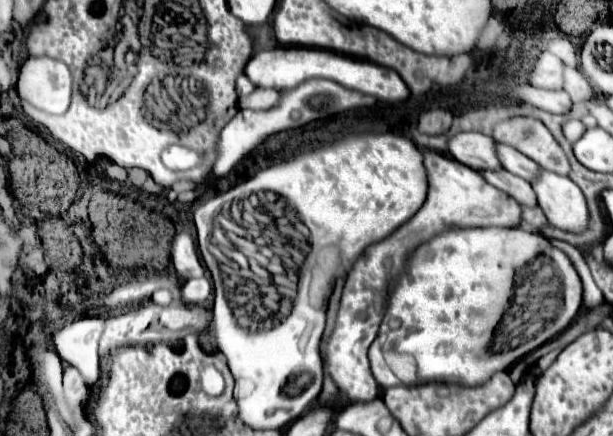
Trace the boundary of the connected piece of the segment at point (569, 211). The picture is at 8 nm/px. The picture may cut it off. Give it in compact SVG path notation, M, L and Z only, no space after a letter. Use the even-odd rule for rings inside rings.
M540 168L530 184L550 224L568 232L582 232L582 228L588 226L586 200L568 176Z

